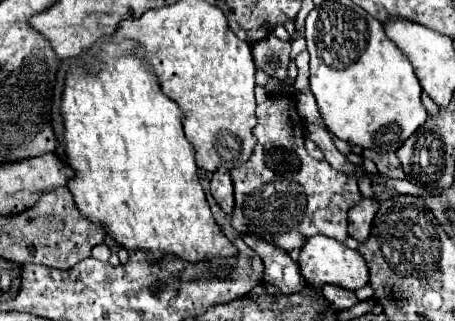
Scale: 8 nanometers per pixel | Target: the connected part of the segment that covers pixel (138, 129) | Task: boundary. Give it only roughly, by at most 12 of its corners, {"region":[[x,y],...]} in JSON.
{"region":[[133,40],[69,72],[79,212],[127,252],[237,256]]}

